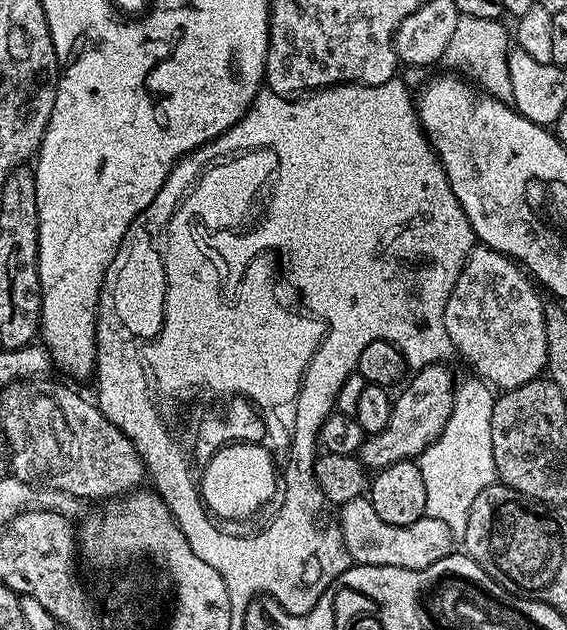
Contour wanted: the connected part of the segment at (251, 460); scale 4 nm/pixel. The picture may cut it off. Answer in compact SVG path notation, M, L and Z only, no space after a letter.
M235 442L217 451L200 473L199 494L206 509L220 518L244 519L255 516L278 491L278 471L263 444Z

